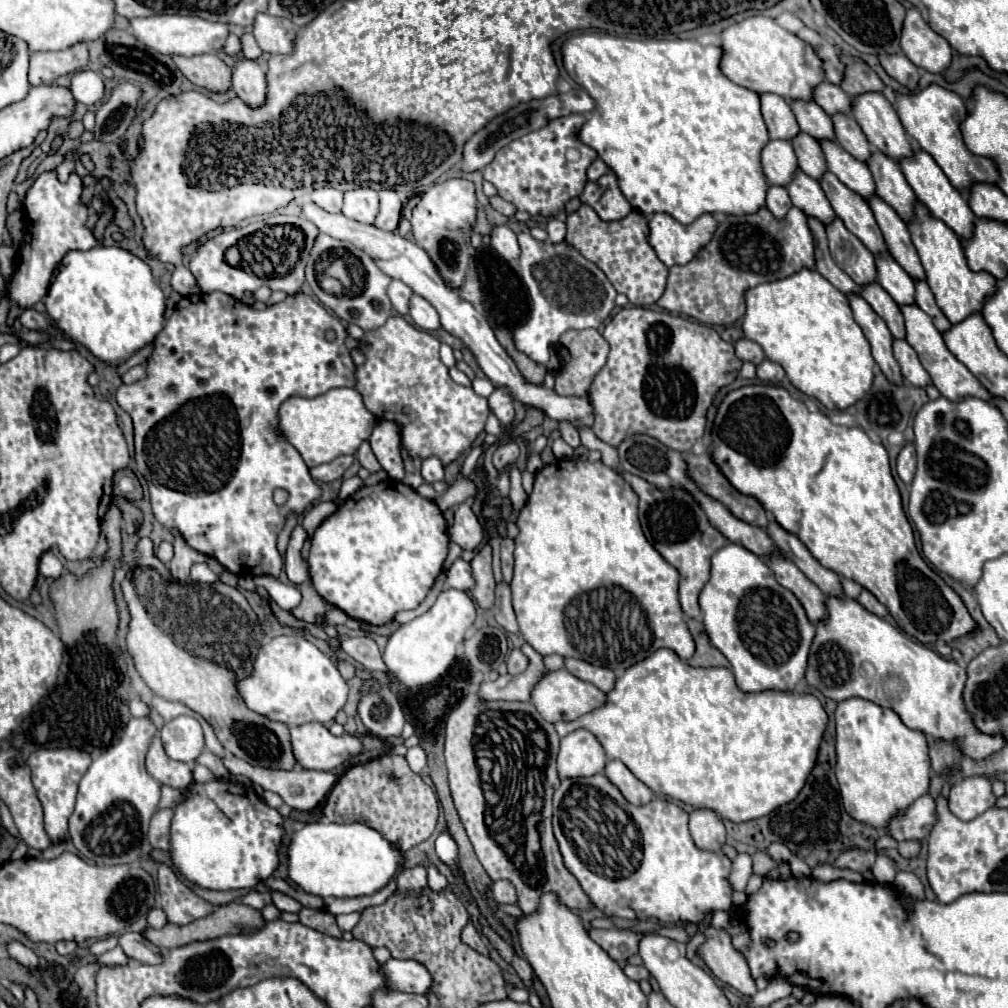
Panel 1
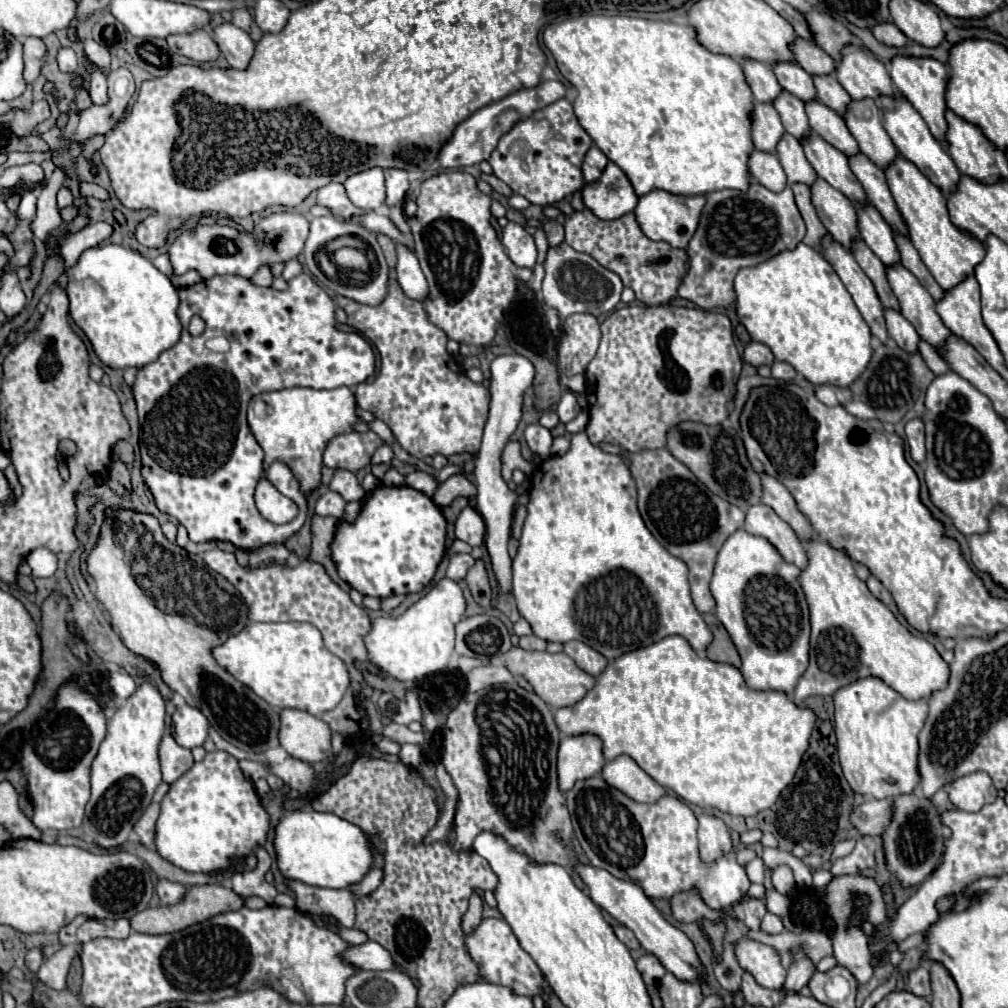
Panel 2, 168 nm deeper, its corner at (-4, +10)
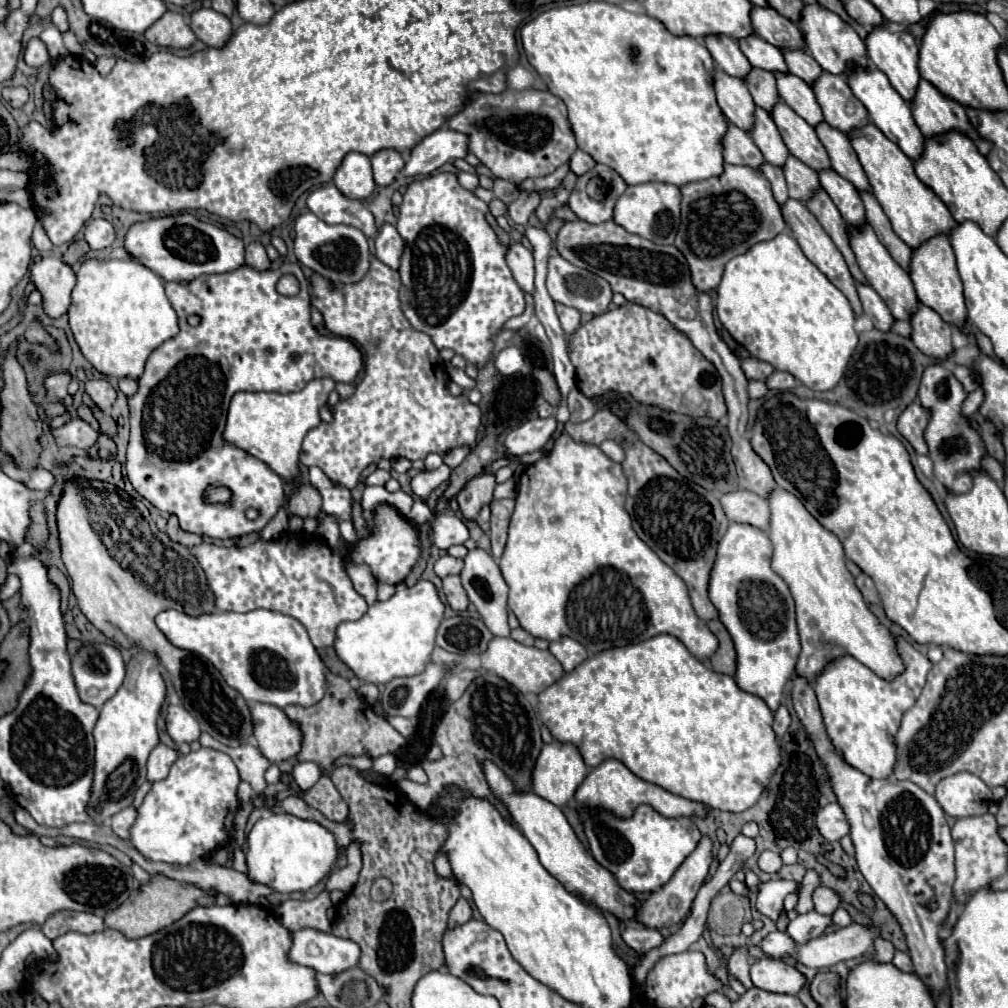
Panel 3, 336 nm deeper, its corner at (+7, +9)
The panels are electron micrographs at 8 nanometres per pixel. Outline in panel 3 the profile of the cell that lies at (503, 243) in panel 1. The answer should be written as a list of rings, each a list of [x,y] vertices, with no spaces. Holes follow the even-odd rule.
[[[511,243],[507,247],[507,265],[515,277],[515,281],[519,283],[519,287],[527,293],[533,293],[533,255],[529,249],[525,249],[521,243]]]

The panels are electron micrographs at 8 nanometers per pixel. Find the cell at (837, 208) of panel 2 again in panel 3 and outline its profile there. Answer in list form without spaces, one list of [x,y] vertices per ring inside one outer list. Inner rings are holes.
[[[789,155],[787,163],[783,167],[783,173],[785,173],[785,179],[787,179],[791,199],[807,203],[821,189],[819,175],[813,169],[809,169],[807,165],[799,163],[799,159],[795,159],[793,155]]]

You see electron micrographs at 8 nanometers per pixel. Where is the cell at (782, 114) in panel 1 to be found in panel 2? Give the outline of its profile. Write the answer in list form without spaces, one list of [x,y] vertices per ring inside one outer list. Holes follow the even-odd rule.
[[[744,58],[742,70],[756,102],[772,102],[780,94],[782,88],[778,86],[772,68],[764,62],[750,62],[750,58]]]

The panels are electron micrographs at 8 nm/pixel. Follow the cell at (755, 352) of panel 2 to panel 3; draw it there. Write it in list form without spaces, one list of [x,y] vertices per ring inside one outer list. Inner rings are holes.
[[[747,357],[741,361],[741,369],[743,373],[747,375],[747,379],[759,379],[759,381],[765,381],[767,375],[771,375],[773,367],[761,359],[755,359],[755,357]]]

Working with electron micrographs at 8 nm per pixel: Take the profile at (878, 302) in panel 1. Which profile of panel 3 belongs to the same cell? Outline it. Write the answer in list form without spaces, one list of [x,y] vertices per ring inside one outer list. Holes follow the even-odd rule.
[[[821,189],[811,201],[807,201],[807,207],[809,211],[817,217],[817,221],[821,223],[821,227],[827,231],[827,235],[833,239],[833,243],[837,245],[837,249],[841,251],[841,255],[845,257],[847,265],[849,265],[849,271],[853,275],[853,279],[857,283],[863,283],[863,285],[869,285],[869,281],[865,279],[865,275],[861,273],[859,265],[857,265],[857,259],[855,259],[855,253],[851,249],[851,235],[845,227],[845,221],[841,217],[841,213],[837,211],[837,207],[833,205],[833,201],[829,199],[829,195]]]

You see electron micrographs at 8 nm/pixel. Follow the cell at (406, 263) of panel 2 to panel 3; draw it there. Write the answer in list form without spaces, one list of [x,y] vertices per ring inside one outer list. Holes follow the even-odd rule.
[[[383,225],[375,237],[375,257],[391,269],[399,269],[403,255],[403,239],[393,225]]]

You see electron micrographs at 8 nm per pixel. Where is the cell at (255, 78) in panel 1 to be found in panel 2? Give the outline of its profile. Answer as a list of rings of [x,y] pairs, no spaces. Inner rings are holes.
[[[222,22],[214,28],[214,40],[220,48],[220,54],[228,60],[232,68],[244,70],[254,54],[254,42],[248,32],[238,30],[232,22]]]

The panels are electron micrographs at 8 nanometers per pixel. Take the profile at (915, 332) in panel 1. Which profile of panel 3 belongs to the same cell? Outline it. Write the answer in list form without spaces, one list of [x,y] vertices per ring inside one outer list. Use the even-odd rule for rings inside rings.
[[[865,225],[863,229],[853,229],[853,227],[847,227],[847,229],[851,233],[851,247],[855,251],[857,263],[861,267],[861,271],[865,273],[867,281],[871,283],[871,287],[881,295],[881,299],[885,301],[885,305],[889,307],[889,311],[893,313],[895,319],[911,319],[917,313],[917,305],[919,305],[911,277],[893,261],[893,257],[879,243],[879,239],[875,239],[875,233],[871,231],[869,225]]]

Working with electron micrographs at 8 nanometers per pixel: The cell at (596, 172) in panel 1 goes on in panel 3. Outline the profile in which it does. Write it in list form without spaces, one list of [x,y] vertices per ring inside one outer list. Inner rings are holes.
[[[577,149],[577,151],[571,155],[569,169],[571,169],[571,171],[577,175],[577,177],[585,175],[587,171],[591,171],[591,167],[595,167],[595,161],[593,161],[593,157],[591,157],[591,155],[587,155],[585,151]]]

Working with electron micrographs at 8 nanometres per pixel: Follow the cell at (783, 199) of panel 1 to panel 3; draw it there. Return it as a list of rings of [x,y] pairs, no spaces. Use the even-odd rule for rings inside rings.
[[[729,123],[729,129],[723,137],[723,155],[725,155],[725,163],[731,165],[747,165],[755,171],[759,171],[759,167],[765,163],[761,151],[757,149],[757,145],[753,143],[751,135],[745,131],[739,131],[735,125]]]

